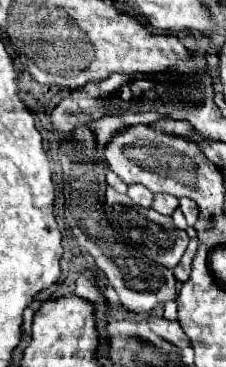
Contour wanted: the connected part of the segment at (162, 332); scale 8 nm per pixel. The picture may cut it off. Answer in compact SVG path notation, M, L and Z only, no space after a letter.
M152 317L152 319L150 319L150 329L152 329L158 337L170 341L172 345L176 345L176 347L180 347L180 349L192 345L192 341L188 339L188 335L182 333L182 327L180 327L176 321Z

